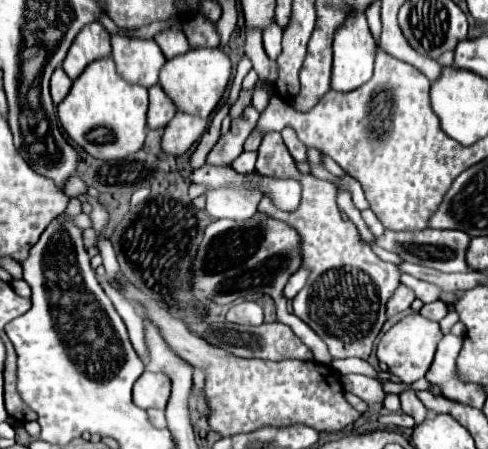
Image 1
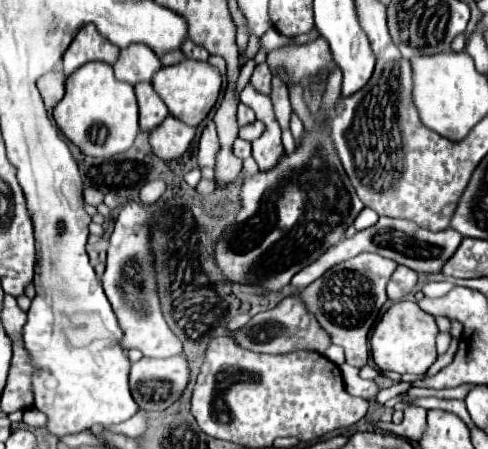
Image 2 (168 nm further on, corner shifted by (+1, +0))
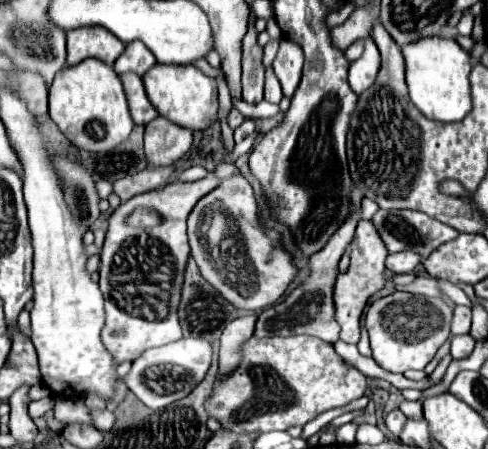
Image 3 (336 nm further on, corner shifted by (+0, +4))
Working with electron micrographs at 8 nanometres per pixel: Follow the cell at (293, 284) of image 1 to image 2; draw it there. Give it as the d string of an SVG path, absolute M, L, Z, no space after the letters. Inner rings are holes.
M382 216L374 226L362 230L362 232L356 232L352 238L344 238L340 244L332 246L324 256L320 256L314 264L306 266L304 270L300 270L294 278L292 278L292 284L296 288L306 288L308 284L312 284L316 278L320 278L326 270L330 270L334 264L338 266L340 262L360 254L360 252L376 252L384 258L390 258L394 260L396 264L404 264L416 272L426 272L426 274L436 274L440 272L442 264L456 252L456 248L460 246L462 242L462 234L456 232L456 230L444 230L444 232L432 232L432 230L426 230L426 228L420 228L408 220L396 220L396 218L386 218Z

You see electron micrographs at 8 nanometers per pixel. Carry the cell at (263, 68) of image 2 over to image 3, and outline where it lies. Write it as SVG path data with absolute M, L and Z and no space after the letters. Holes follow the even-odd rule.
M279 40L267 42L267 46L263 48L263 68L269 68L271 66L275 54L277 54L277 48L279 48Z

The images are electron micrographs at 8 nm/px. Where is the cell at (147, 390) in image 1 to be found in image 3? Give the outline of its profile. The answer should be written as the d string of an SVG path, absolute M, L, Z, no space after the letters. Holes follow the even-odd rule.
M181 338L173 344L145 350L125 376L127 388L151 410L161 410L171 402L185 398L205 376L211 364L211 346L199 338Z

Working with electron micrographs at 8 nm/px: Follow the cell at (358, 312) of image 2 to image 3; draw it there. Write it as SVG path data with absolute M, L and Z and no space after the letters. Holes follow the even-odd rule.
M361 220L357 230L355 230L355 238L351 242L351 266L347 268L347 272L339 272L335 288L333 288L333 304L335 304L335 320L341 326L341 340L347 344L357 344L361 338L361 316L363 310L367 306L367 300L379 292L385 282L387 282L387 268L385 268L385 258L387 258L387 250L385 244L381 242L381 236L377 234L377 230L373 230L371 222Z

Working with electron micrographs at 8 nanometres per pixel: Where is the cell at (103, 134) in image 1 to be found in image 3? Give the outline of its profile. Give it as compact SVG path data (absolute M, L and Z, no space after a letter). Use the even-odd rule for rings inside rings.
M87 58L85 62L73 68L67 66L61 70L61 74L57 74L49 88L49 116L71 144L75 144L79 150L91 152L113 150L129 138L135 126L121 78L113 66L97 58Z

